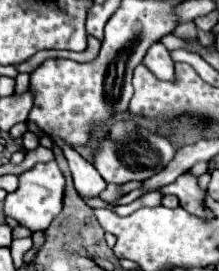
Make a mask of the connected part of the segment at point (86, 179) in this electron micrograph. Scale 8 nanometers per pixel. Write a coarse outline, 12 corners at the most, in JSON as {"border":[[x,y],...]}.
{"border":[[60,137],[52,141],[62,149],[76,191],[98,197],[106,183],[78,151]]}

